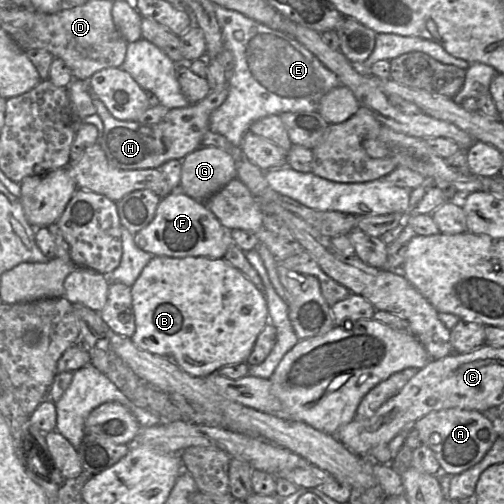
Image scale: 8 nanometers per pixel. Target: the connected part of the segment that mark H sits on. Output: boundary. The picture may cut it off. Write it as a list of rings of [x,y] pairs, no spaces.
[[[228,83],[217,86],[203,100],[184,108],[169,110],[156,124],[141,125],[136,121],[121,121],[114,118],[105,105],[91,93],[96,114],[104,125],[103,133],[97,143],[104,151],[109,164],[121,170],[160,168],[169,160],[183,160],[188,154],[201,147],[204,134],[210,131],[211,113],[223,104],[228,94]]]

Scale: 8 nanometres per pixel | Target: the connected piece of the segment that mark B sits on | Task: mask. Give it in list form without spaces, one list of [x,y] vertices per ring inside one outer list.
[[[155,256],[131,286],[131,294],[135,315],[132,341],[142,350],[171,358],[192,376],[206,377],[225,365],[246,362],[259,333],[269,323],[263,292],[224,258]]]

